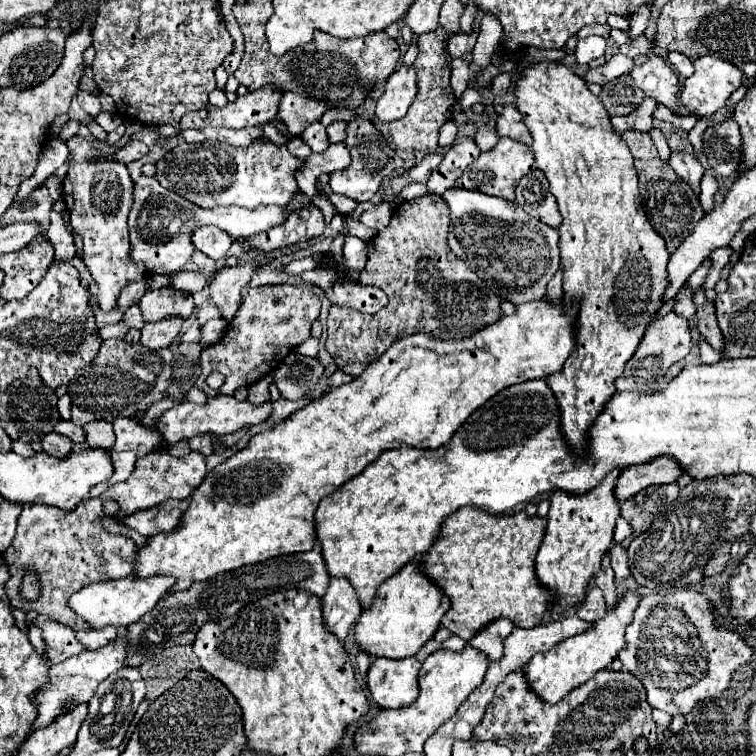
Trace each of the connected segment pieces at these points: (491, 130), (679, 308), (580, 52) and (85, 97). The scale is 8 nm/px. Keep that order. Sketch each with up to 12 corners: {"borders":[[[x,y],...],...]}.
{"borders":[[[487,123],[477,127],[475,143],[491,151],[499,137]],[[687,287],[679,291],[675,313],[687,320],[696,313]],[[603,37],[579,39],[577,63],[603,57],[607,41]],[[79,91],[79,105],[91,115],[101,113],[99,99]]]}

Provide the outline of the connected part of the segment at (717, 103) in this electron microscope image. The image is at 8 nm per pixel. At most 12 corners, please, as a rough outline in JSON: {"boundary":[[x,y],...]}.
{"boundary":[[705,55],[681,87],[681,105],[713,115],[743,73]]}

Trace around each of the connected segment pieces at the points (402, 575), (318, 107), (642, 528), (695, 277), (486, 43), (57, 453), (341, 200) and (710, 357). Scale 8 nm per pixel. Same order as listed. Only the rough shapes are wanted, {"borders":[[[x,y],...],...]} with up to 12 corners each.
{"borders":[[[411,561],[355,623],[371,657],[413,657],[447,597]],[[285,91],[279,119],[291,135],[319,121],[329,105]],[[677,483],[643,489],[621,503],[633,535],[645,533],[677,499]],[[709,259],[685,281],[691,291],[697,291],[709,271]],[[497,17],[481,21],[473,63],[487,67],[503,37]],[[59,433],[45,435],[45,453],[59,459],[67,457],[71,439]],[[329,193],[329,201],[341,215],[355,211],[357,201]],[[703,339],[699,341],[701,361],[715,363],[721,355]]]}

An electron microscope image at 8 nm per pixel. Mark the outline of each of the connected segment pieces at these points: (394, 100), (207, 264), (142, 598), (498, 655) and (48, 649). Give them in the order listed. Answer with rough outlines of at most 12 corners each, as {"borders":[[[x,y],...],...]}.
{"borders":[[[401,65],[385,83],[377,117],[403,117],[417,95],[413,65]],[[200,251],[191,259],[207,273],[214,269],[215,261]],[[129,575],[89,583],[69,607],[93,629],[125,629],[175,579]],[[509,617],[487,625],[471,643],[491,661],[503,659],[503,641],[515,629]],[[47,615],[35,621],[43,629],[45,657],[61,663],[85,647],[75,631]]]}

